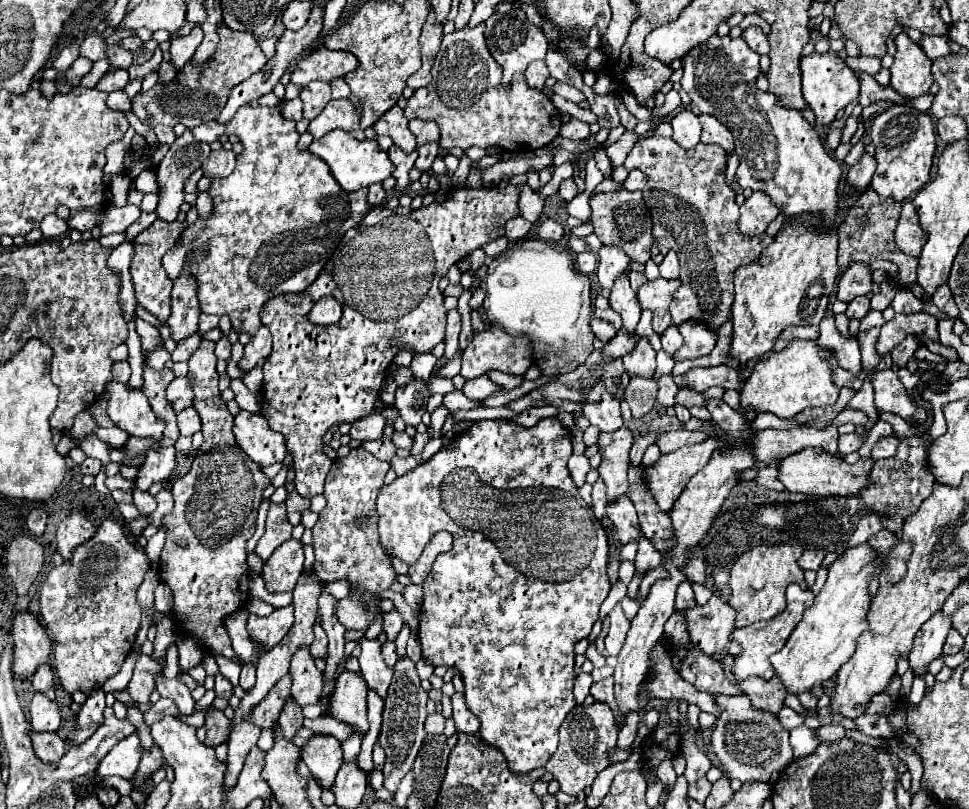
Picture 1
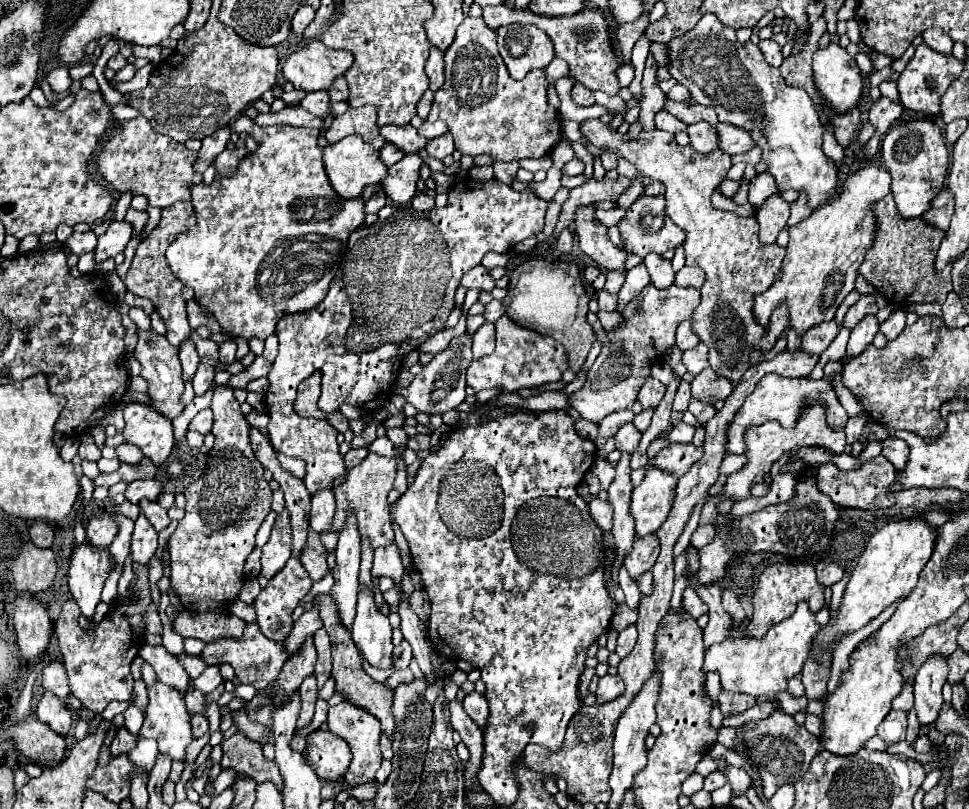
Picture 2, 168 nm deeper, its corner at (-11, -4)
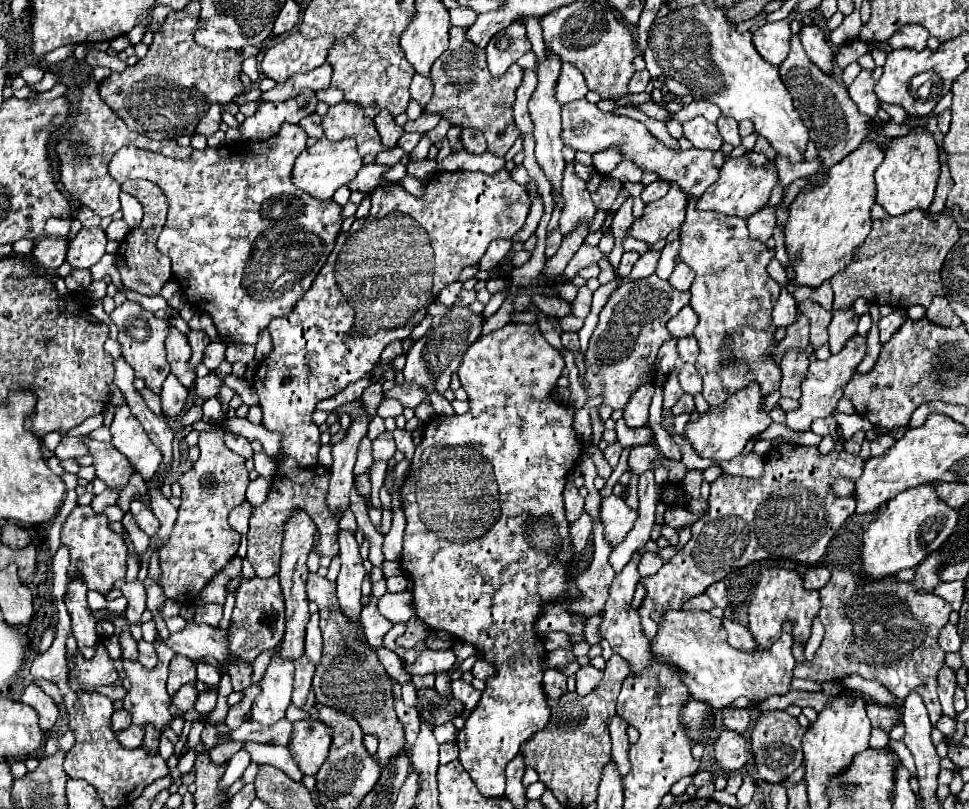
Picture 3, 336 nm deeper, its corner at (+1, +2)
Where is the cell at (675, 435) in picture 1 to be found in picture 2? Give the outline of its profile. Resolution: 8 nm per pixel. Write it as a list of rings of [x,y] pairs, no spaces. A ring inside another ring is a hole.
[[[673,443],[663,447],[657,453],[657,457],[653,459],[653,465],[681,477],[701,455],[703,455],[703,449],[695,447],[693,443]]]

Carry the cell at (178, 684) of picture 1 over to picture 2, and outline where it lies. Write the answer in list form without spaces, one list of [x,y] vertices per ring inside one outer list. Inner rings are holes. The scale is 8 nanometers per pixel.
[[[143,645],[139,649],[139,657],[143,657],[147,663],[153,665],[157,679],[163,685],[177,689],[185,697],[185,693],[189,691],[189,685],[191,685],[191,677],[187,675],[187,671],[183,669],[183,665],[179,663],[179,659],[175,655],[171,655],[163,645],[161,647]]]

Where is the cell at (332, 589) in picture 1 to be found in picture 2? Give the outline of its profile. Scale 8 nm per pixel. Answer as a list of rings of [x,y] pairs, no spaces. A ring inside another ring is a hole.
[[[389,545],[389,547],[379,547],[375,549],[375,561],[373,561],[373,569],[371,569],[373,579],[389,575],[393,577],[393,581],[401,583],[405,569],[397,551],[397,545]]]

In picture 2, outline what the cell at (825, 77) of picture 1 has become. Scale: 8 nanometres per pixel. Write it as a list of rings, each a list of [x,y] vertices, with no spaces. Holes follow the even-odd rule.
[[[837,43],[817,49],[813,57],[813,79],[831,111],[847,113],[857,107],[863,93],[863,77],[855,57],[847,49]]]

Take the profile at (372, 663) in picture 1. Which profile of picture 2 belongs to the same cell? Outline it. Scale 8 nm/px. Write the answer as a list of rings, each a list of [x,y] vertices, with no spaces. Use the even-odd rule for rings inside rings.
[[[367,589],[359,591],[357,599],[357,615],[353,623],[353,641],[361,649],[363,657],[377,669],[393,669],[391,653],[391,625],[389,619],[377,611],[373,593]]]

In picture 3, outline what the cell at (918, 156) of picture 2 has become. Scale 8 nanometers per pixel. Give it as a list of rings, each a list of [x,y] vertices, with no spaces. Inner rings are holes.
[[[913,129],[907,137],[893,139],[885,149],[885,159],[875,171],[877,181],[877,203],[889,215],[903,215],[913,209],[927,211],[933,201],[935,185],[939,177],[939,159],[937,159],[937,143],[933,135],[925,129]]]

